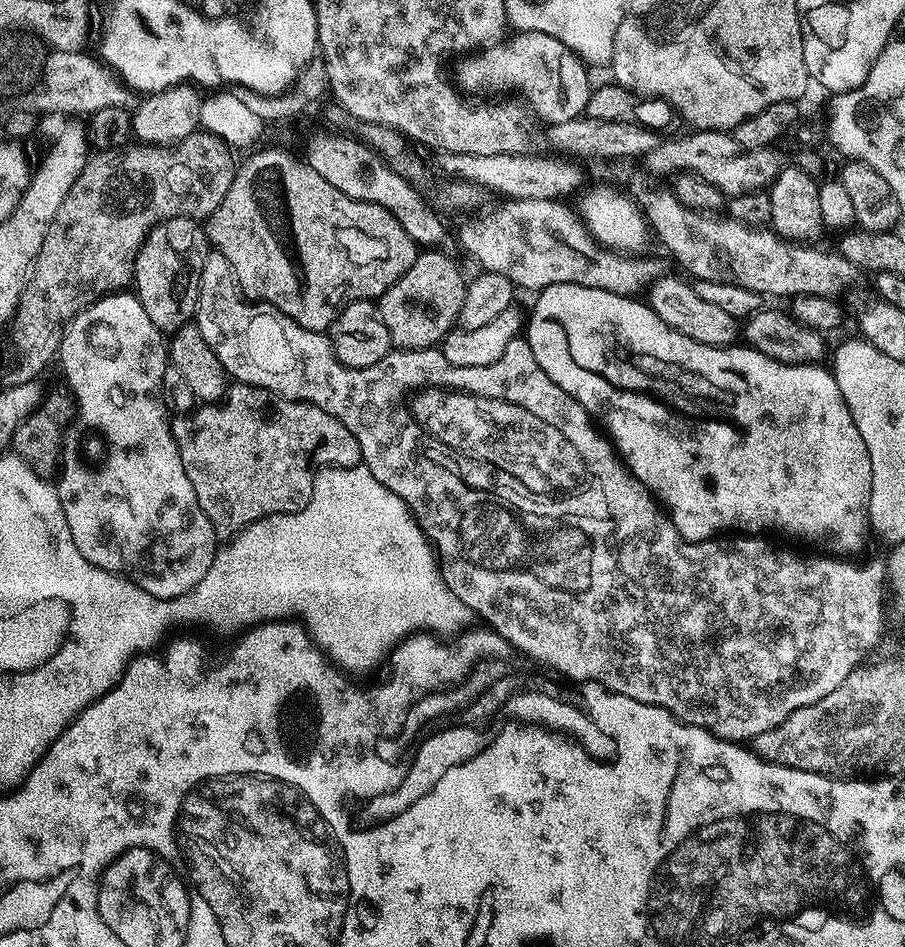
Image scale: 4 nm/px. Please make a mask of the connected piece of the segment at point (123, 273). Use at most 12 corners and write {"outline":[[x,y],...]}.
{"outline":[[202,130],[96,152],[10,321],[8,384],[133,283],[155,224],[211,217],[236,177]]}

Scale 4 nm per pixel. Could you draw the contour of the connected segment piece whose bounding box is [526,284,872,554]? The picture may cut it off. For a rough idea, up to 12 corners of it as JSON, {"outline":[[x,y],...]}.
{"outline":[[539,289],[538,366],[683,540],[852,554],[870,454],[831,371]]}

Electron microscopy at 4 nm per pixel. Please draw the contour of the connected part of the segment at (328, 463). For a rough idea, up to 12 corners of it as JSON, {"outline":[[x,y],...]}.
{"outline":[[229,383],[171,425],[224,542],[301,512],[358,438],[313,404]]}

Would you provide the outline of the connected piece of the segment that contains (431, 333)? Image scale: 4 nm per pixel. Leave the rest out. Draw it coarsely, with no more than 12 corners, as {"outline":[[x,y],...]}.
{"outline":[[424,250],[379,297],[397,349],[457,327],[466,276]]}

